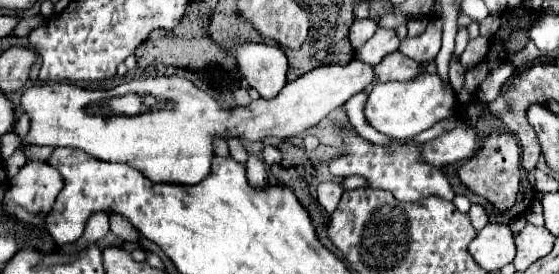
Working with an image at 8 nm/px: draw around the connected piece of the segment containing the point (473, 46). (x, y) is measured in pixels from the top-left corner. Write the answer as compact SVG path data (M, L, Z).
M479 36L479 38L469 40L469 44L467 44L467 48L465 48L463 56L461 56L463 68L465 68L465 70L471 70L471 66L477 66L479 62L483 62L485 56L487 56L487 50L489 50L487 38Z

